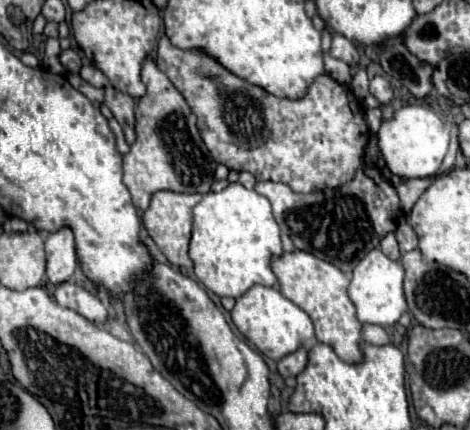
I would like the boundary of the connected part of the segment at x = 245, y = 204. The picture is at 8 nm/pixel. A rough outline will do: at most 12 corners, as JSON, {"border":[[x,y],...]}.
{"border":[[240,182],[204,194],[188,254],[220,298],[274,286],[268,198]]}

